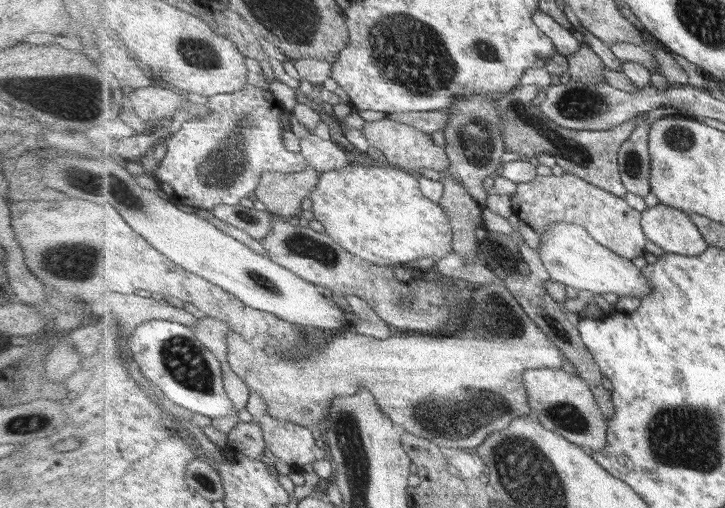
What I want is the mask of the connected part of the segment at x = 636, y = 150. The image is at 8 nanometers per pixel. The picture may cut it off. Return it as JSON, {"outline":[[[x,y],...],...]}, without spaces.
{"outline":[[[663,106],[647,113],[647,119],[640,126],[636,126],[635,132],[620,146],[618,161],[620,162],[620,174],[622,182],[628,192],[636,194],[642,199],[652,192],[652,158],[649,146],[649,130],[651,124],[659,118],[671,115],[682,115],[681,109]]]}

